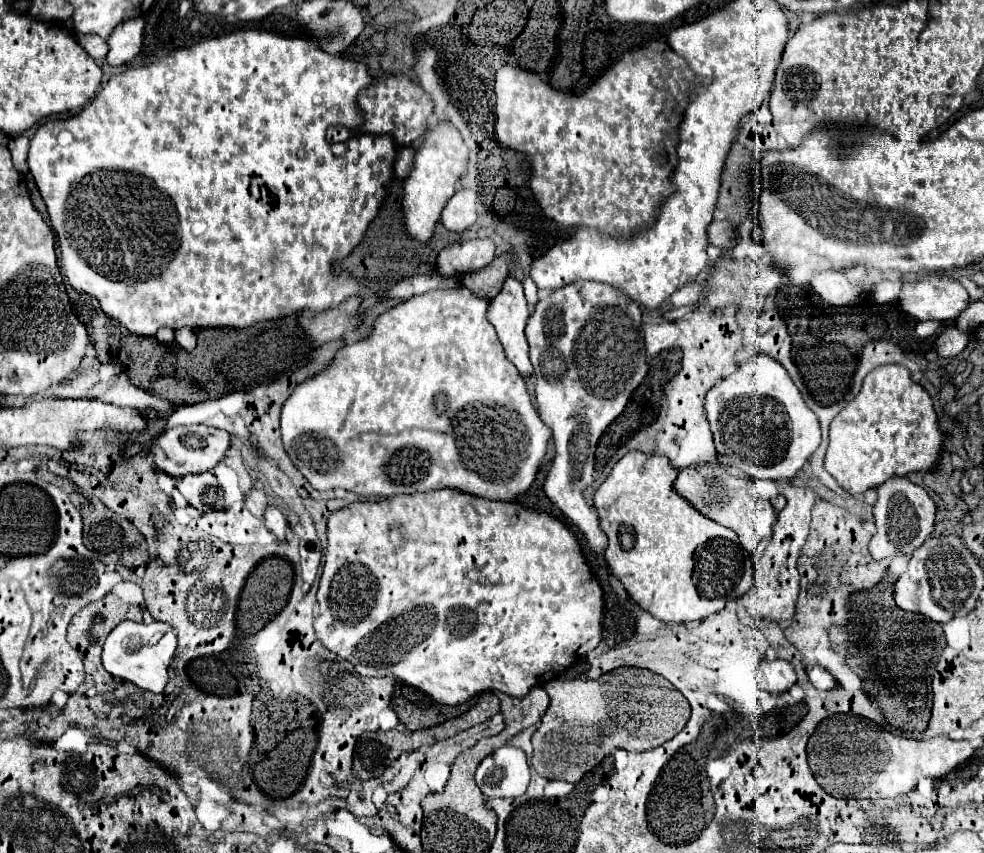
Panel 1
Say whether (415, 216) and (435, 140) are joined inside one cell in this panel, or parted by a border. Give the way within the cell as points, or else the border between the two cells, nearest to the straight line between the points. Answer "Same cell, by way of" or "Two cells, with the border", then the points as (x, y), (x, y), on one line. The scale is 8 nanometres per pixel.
Same cell, by way of (429, 184)

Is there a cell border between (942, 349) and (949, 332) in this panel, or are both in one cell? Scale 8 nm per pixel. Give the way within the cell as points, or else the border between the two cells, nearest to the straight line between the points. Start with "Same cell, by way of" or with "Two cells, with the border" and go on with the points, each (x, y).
Same cell, by way of (941, 341)

